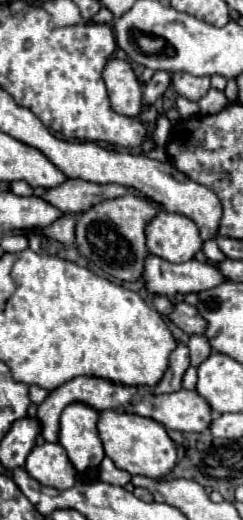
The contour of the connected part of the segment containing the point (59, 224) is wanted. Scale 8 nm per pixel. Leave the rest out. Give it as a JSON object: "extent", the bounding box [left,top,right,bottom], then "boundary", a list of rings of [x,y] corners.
{"extent":[41,215,75,245],"boundary":[[[63,215],[61,219],[57,219],[47,229],[41,229],[41,233],[57,239],[63,245],[69,245],[69,243],[75,241],[75,217],[73,215]]]}

